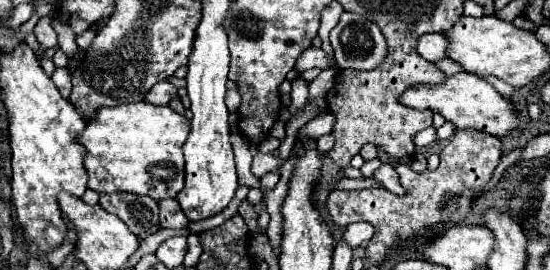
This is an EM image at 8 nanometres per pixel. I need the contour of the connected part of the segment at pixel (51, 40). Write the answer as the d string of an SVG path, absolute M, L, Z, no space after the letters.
M41 17L35 25L35 37L41 45L41 49L36 51L35 54L37 57L41 57L43 49L49 49L49 47L57 47L57 33L55 29L51 27L51 17Z

